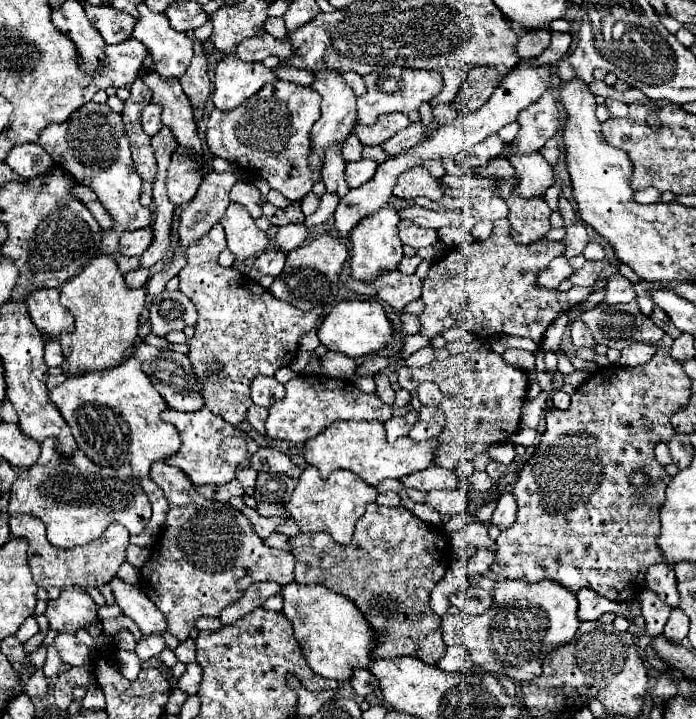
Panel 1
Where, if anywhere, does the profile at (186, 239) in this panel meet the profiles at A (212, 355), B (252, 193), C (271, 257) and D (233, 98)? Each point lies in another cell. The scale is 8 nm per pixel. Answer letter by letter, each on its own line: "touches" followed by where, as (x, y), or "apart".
A: touches (201, 236)
B: touches (230, 191)
C: apart
D: apart

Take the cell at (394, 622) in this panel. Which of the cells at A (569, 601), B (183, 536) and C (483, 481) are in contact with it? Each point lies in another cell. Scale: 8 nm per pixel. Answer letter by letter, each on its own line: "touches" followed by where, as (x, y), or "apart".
A: touches (441, 632)
B: touches (293, 566)
C: apart

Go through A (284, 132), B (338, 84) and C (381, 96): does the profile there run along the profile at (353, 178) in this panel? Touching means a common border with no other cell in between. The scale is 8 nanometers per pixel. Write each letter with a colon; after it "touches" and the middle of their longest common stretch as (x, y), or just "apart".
A: apart
B: apart
C: apart

